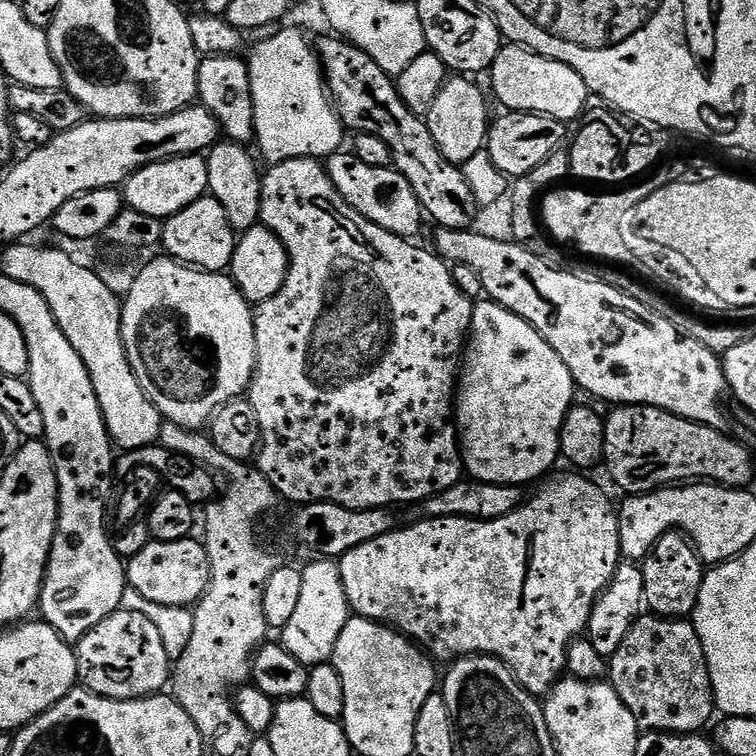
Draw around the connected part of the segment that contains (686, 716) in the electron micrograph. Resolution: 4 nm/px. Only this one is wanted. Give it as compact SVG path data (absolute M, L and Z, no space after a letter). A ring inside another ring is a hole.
M641 615L622 646L618 646L618 650L610 658L610 683L644 732L696 734L704 730L700 728L713 723L712 712L717 711L704 647L696 633L695 624L688 618Z

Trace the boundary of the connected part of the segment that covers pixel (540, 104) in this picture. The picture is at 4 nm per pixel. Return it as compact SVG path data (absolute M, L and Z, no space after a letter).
M509 43L501 47L490 69L491 95L500 99L502 109L509 113L532 113L549 116L563 122L579 121L585 115L590 90L579 74L569 66L545 56L539 56L529 48Z

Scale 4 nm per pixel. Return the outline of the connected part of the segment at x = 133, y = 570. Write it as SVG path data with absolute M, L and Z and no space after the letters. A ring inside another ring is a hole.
M196 538L178 542L152 540L126 564L127 587L138 590L138 594L142 594L142 598L150 598L150 602L162 602L162 606L187 608L199 604L211 580L212 566L208 551Z

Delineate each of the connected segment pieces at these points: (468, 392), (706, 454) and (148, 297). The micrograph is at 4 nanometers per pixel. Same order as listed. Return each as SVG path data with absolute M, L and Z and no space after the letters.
M481 298L475 301L472 331L462 357L454 405L454 416L462 433L460 451L467 475L491 484L528 486L531 480L550 471L552 463L560 456L560 431L566 414L574 406L572 392L576 391L576 381L572 379L566 362L558 358L556 351L534 326L492 300Z
M626 404L616 406L611 409L612 413L607 413L604 421L604 433L606 434L606 446L604 447L604 460L608 468L612 471L612 476L616 479L616 484L620 488L625 488L625 493L639 494L642 492L655 492L658 488L665 486L676 486L681 482L711 482L713 484L723 484L726 488L744 488L752 480L752 452L744 444L739 444L732 436L727 436L727 431L719 428L711 428L709 424L699 424L693 420L684 420L681 416L676 416L673 412L663 412L660 408L646 408L642 404Z
M160 254L157 260L150 261L144 269L140 268L135 273L133 285L128 294L123 297L120 313L122 314L122 342L126 346L130 366L142 390L154 402L154 406L167 423L177 424L179 428L203 429L223 404L241 399L251 388L252 378L256 374L256 317L253 305L240 292L240 287L236 285L231 275L224 272L206 272L202 268L193 268L190 264L181 264L179 260L174 260L167 254Z

